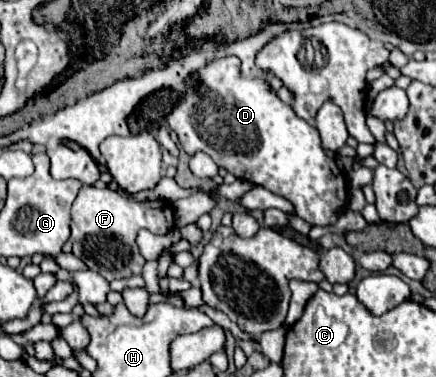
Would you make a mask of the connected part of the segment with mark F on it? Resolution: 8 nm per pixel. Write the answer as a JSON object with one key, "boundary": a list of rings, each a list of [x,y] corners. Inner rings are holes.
{"boundary":[[[86,185],[80,189],[74,205],[72,205],[72,235],[70,235],[70,243],[72,243],[72,253],[76,257],[80,257],[88,269],[100,273],[106,281],[112,279],[128,279],[132,275],[142,273],[142,267],[146,263],[146,259],[142,257],[142,253],[138,251],[136,245],[136,235],[140,229],[148,229],[156,235],[166,235],[170,229],[174,229],[174,209],[172,203],[162,201],[162,205],[156,203],[132,203],[124,197],[120,197],[116,191],[110,191],[106,187],[94,187],[94,185]]]}

